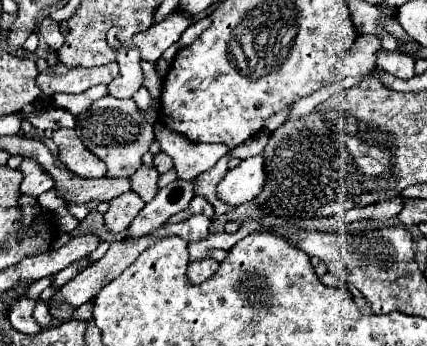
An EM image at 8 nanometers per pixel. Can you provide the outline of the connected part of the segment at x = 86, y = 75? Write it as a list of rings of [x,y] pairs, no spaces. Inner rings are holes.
[[[57,60],[53,68],[47,68],[37,76],[37,86],[41,88],[37,100],[51,100],[53,94],[57,92],[77,94],[97,84],[111,84],[115,76],[117,76],[117,62],[109,62],[95,70],[83,66],[71,70]]]

